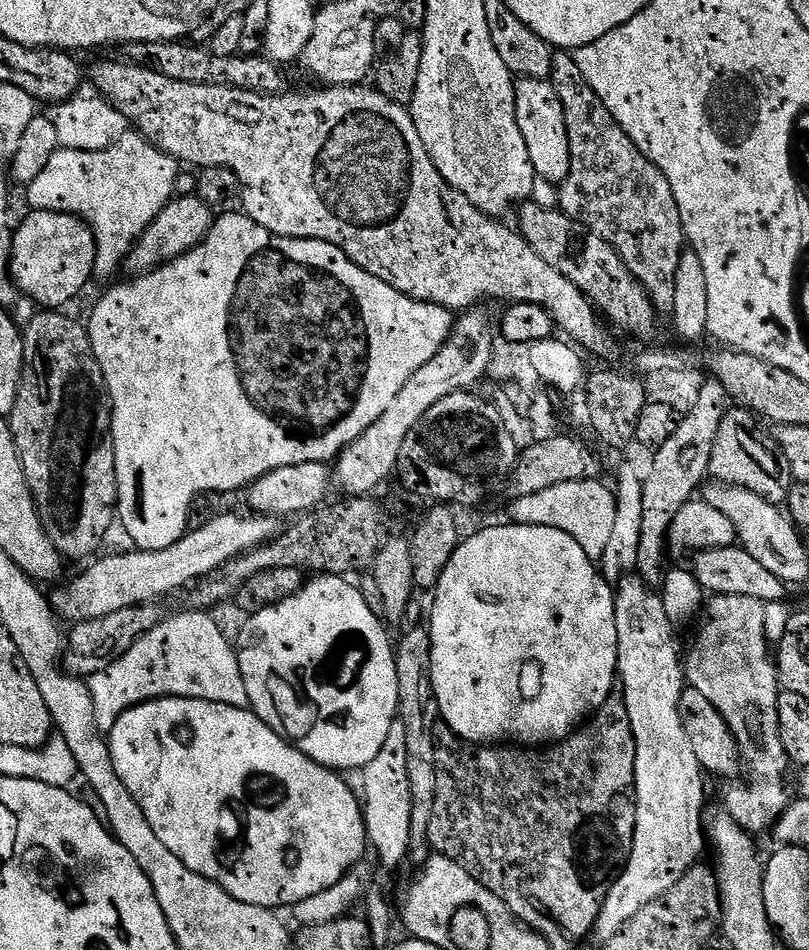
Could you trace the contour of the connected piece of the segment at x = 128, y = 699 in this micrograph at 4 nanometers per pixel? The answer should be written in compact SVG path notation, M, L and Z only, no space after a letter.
M187 611L160 621L146 634L139 636L130 647L117 653L105 664L102 671L87 679L91 700L98 712L110 710L111 715L117 716L128 707L145 700L156 700L166 696L222 702L223 705L232 705L235 708L245 708L249 705L245 683L242 682L241 670L231 641L226 640L221 628L207 611Z

